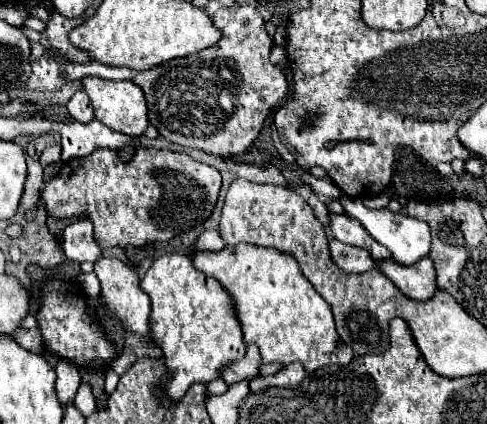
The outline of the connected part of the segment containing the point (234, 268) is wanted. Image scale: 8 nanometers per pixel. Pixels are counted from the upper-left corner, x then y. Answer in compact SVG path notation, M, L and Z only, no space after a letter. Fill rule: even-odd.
M235 244L219 252L197 252L193 264L231 292L243 328L243 340L245 344L259 346L261 364L301 362L307 372L315 372L319 366L343 366L355 356L339 340L331 306L311 288L311 282L301 274L291 254L253 244Z

